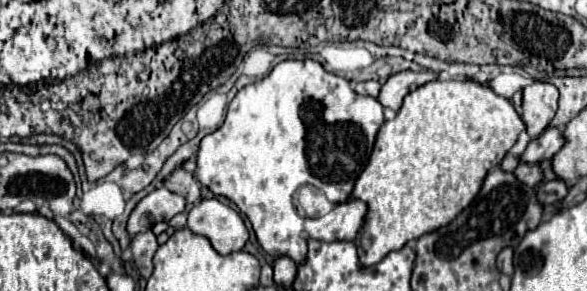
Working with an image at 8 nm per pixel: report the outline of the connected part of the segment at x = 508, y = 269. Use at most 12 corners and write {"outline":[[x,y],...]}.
{"outline":[[505,247],[497,257],[497,269],[513,275],[513,249]]}

